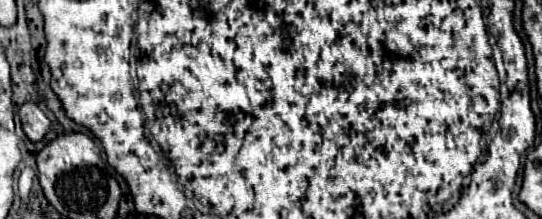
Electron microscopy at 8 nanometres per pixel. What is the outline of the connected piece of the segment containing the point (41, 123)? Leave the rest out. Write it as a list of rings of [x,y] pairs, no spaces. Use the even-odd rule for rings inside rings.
[[[34,102],[22,104],[20,110],[18,110],[18,114],[20,114],[20,120],[22,120],[24,134],[26,134],[32,142],[42,140],[44,134],[48,132],[48,128],[50,128],[50,120],[46,118],[46,114],[44,114]]]

